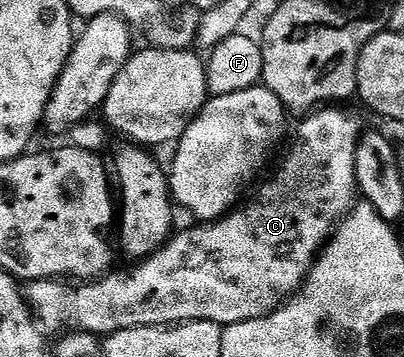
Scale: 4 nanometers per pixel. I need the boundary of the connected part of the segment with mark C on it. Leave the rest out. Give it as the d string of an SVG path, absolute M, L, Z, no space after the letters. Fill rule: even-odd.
M343 107L327 108L320 108L300 120L303 122L295 133L287 158L248 205L240 204L218 221L195 223L192 229L183 229L180 233L178 230L162 249L142 258L128 277L120 271L112 271L90 283L62 285L64 282L59 279L30 282L25 296L43 332L48 335L63 335L68 331L110 335L133 327L177 325L181 321L232 325L261 319L283 302L290 301L307 280L315 258L322 253L333 230L357 201L355 156L361 136L359 121Z

